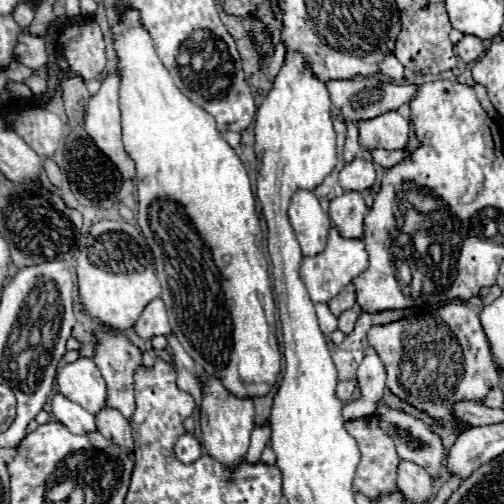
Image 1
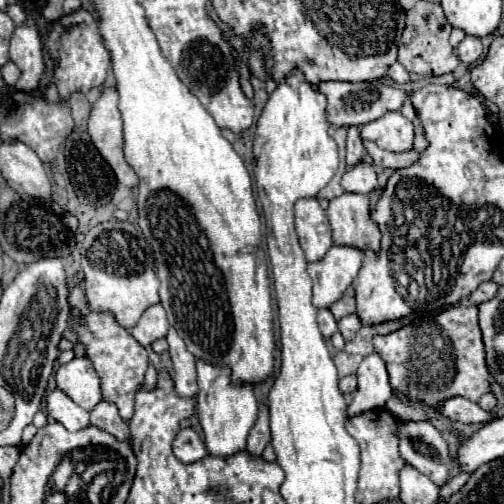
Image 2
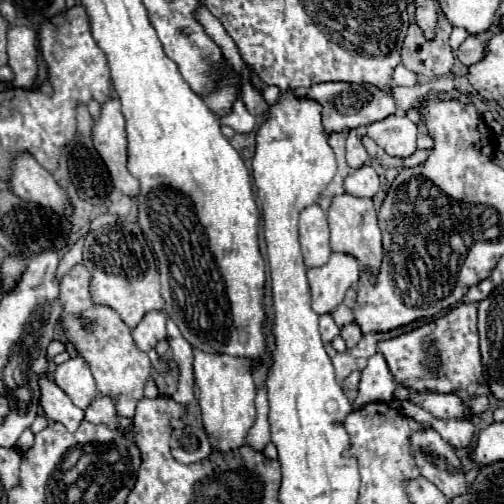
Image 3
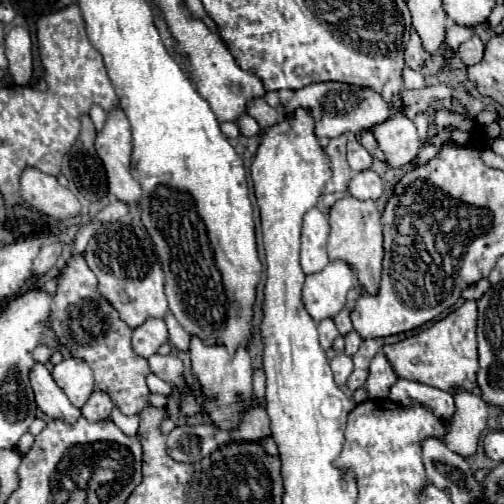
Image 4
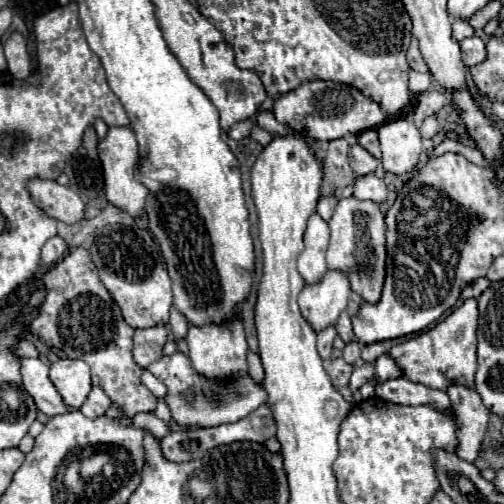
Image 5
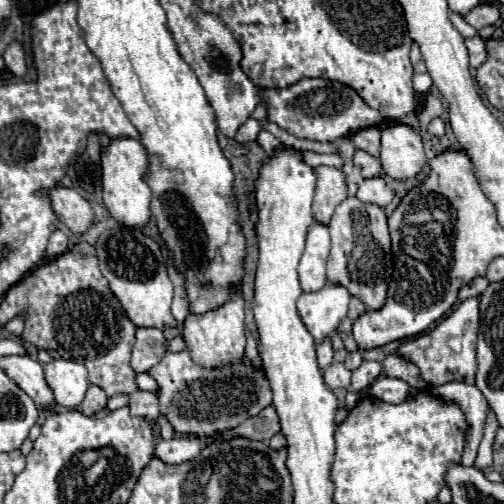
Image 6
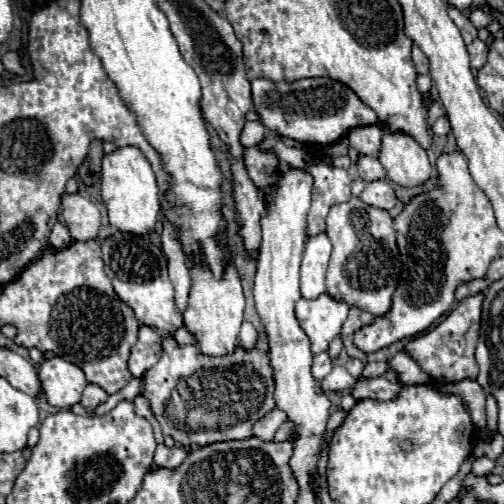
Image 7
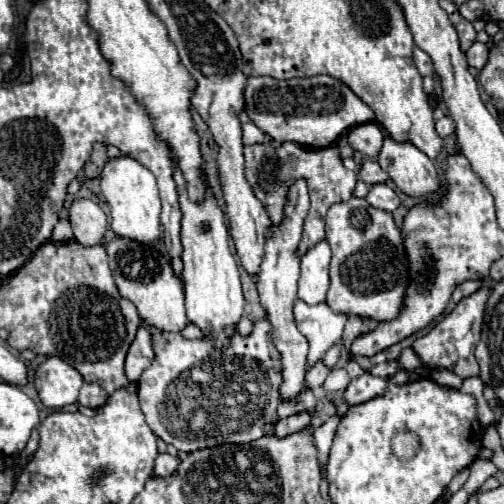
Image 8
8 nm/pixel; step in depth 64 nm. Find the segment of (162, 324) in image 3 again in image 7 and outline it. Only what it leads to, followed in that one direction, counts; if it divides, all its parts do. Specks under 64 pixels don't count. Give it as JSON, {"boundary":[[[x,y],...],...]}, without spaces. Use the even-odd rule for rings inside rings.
{"boundary":[[[140,326],[138,340],[132,348],[128,368],[132,376],[144,376],[148,368],[152,368],[162,356],[162,338],[160,334],[150,326]]]}

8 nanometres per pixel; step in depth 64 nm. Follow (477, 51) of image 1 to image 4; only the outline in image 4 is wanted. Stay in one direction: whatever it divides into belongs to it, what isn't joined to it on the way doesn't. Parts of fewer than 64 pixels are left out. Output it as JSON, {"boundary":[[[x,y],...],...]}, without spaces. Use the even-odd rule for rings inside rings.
{"boundary":[[[472,36],[464,44],[460,44],[456,54],[458,54],[458,58],[462,60],[464,66],[478,64],[482,60],[482,56],[484,56],[484,44],[482,44],[482,40],[478,36]]]}

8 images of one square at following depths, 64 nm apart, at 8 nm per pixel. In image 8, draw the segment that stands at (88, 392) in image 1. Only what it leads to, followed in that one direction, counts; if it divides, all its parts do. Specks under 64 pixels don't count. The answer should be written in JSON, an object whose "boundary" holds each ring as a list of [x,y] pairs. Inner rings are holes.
{"boundary":[[[50,356],[38,366],[34,374],[34,384],[40,392],[40,400],[44,402],[44,406],[60,410],[66,404],[74,404],[78,400],[84,378],[62,358]]]}

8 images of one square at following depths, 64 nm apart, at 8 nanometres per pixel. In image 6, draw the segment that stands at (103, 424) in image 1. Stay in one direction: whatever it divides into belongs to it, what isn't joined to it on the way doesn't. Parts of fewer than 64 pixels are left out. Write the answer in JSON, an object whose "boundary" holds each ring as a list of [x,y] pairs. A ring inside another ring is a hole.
{"boundary":[[[90,386],[80,406],[80,412],[84,412],[86,416],[94,416],[106,408],[106,402],[108,402],[108,396],[104,394],[104,390],[98,386]]]}

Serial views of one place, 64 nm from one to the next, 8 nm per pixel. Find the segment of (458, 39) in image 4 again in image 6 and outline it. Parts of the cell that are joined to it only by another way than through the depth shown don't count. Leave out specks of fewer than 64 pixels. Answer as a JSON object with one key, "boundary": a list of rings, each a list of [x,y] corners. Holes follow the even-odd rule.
{"boundary":[[[450,14],[450,20],[452,20],[454,28],[460,32],[462,38],[474,38],[474,36],[478,34],[478,32],[464,20],[464,16],[460,16],[460,14]]]}

